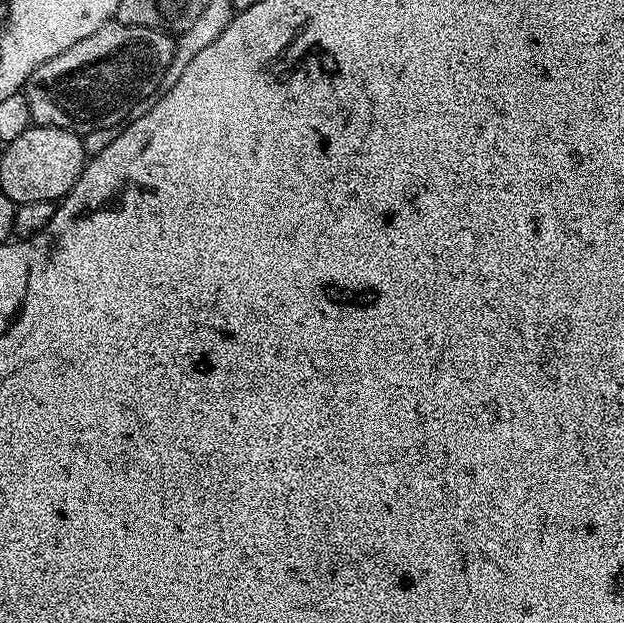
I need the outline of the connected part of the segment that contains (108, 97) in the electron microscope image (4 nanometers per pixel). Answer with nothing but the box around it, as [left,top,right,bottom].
[24,21,175,136]

